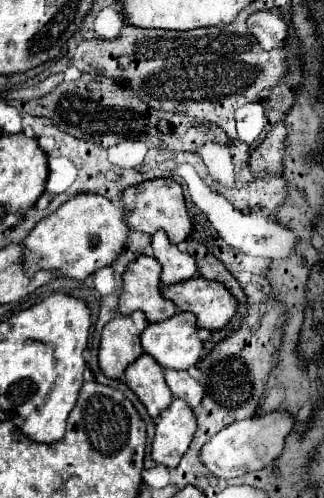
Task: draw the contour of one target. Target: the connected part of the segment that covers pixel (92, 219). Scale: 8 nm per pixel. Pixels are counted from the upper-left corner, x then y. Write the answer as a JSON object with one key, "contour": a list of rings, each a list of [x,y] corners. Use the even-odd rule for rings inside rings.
{"contour":[[[76,195],[60,205],[52,215],[38,221],[30,235],[24,239],[28,271],[56,269],[72,279],[86,279],[100,267],[112,265],[124,251],[130,235],[130,227],[124,221],[126,209],[122,203],[114,203],[102,195]]]}

